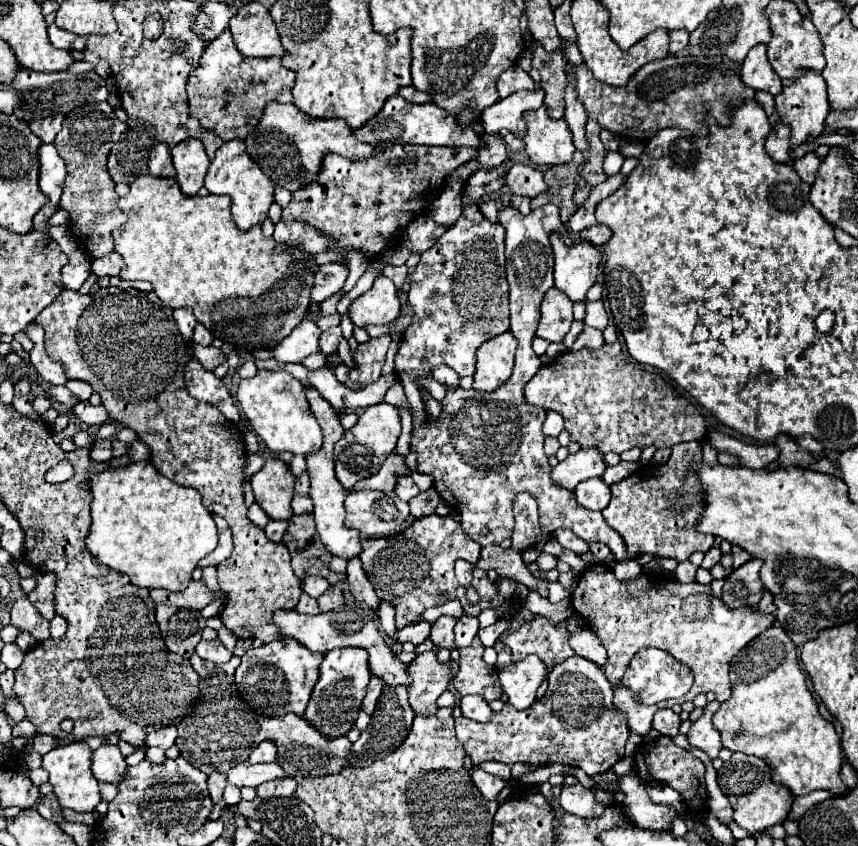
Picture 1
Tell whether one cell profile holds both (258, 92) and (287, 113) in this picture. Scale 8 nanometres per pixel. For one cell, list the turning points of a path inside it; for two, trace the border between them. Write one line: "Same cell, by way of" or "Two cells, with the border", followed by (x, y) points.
Two cells, with the border (247, 133), (258, 125), (266, 105), (270, 104), (273, 100), (279, 100), (282, 103), (293, 103)

